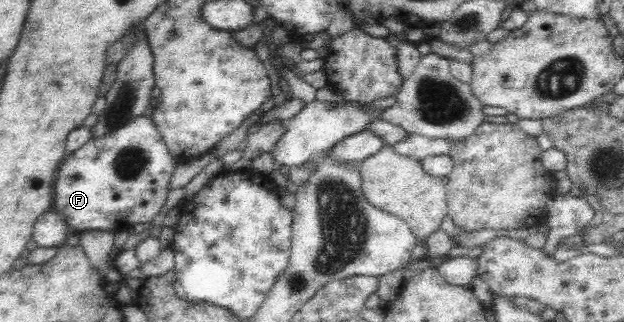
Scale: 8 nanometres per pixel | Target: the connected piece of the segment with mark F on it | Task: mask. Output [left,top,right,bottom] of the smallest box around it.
[53,116,179,231]

